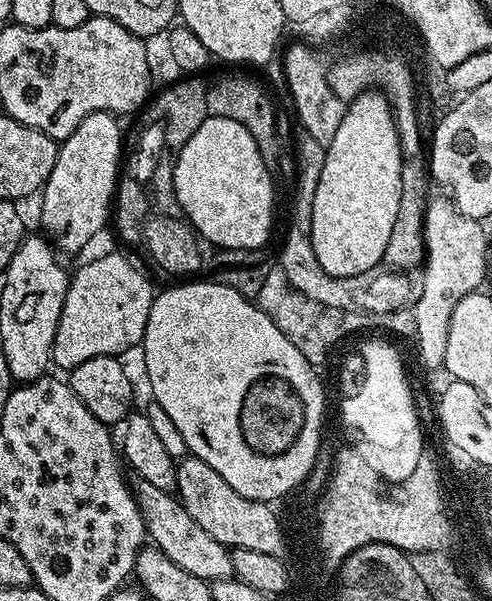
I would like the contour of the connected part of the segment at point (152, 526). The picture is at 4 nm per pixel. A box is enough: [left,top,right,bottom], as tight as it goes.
[134,479,234,582]

